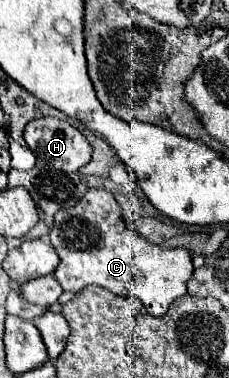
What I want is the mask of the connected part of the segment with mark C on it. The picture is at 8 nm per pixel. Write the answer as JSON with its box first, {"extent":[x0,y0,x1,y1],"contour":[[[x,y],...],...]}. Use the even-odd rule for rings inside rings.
{"extent":[49,188,193,316],"contour":[[[91,188],[73,208],[59,210],[55,214],[55,224],[49,232],[49,236],[51,236],[53,248],[57,250],[57,254],[61,258],[61,262],[55,270],[55,278],[59,280],[63,290],[79,292],[89,284],[99,284],[99,286],[111,290],[113,294],[137,296],[145,304],[145,308],[151,316],[163,316],[175,298],[187,294],[187,282],[193,274],[193,260],[191,260],[189,250],[185,250],[185,248],[167,250],[157,244],[147,242],[143,236],[139,236],[129,226],[127,216],[125,216],[121,204],[115,200],[115,196],[103,188]]]}

